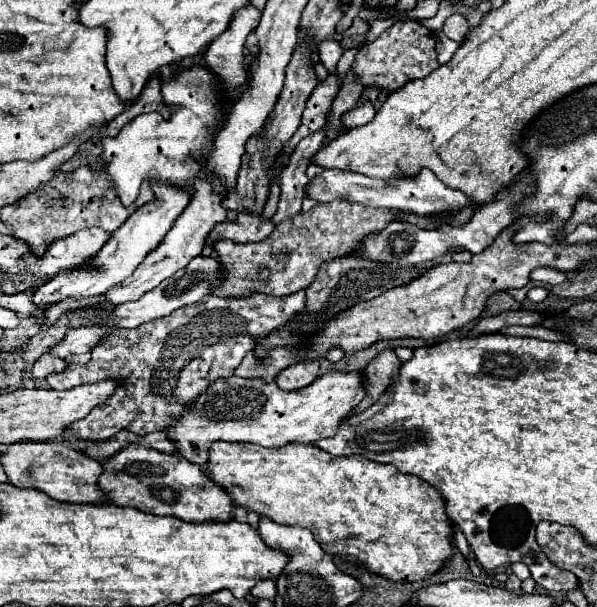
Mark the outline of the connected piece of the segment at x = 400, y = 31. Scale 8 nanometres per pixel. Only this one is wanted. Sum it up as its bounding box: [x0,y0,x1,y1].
[352,21,438,91]

